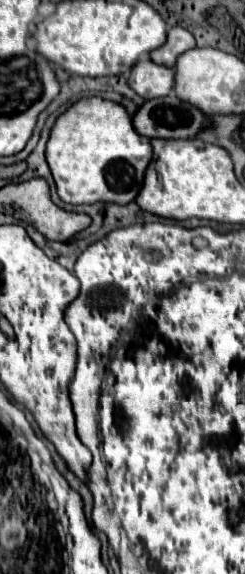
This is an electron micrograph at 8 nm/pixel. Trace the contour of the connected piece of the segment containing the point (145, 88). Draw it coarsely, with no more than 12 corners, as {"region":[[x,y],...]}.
{"region":[[139,58],[129,86],[145,100],[167,96],[175,70]]}

